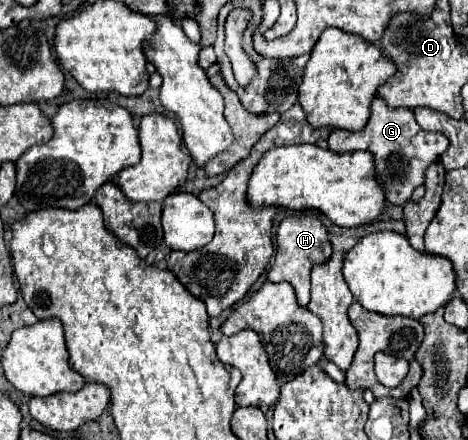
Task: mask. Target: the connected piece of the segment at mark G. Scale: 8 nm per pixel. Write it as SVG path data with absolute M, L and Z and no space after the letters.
M378 96L370 104L370 120L362 132L346 132L346 130L332 130L328 138L328 150L336 154L354 152L354 150L368 150L374 156L374 168L376 168L376 180L384 188L386 202L394 206L404 206L414 188L424 184L424 172L426 168L440 158L440 154L448 148L448 138L440 132L426 132L422 130L412 110L404 108L388 108L386 102L382 102Z

